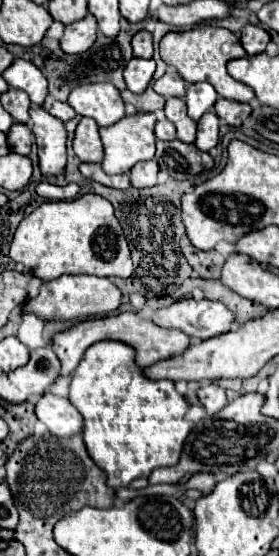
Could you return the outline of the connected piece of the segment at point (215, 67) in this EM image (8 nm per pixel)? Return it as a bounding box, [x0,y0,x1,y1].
[160,26,254,102]

